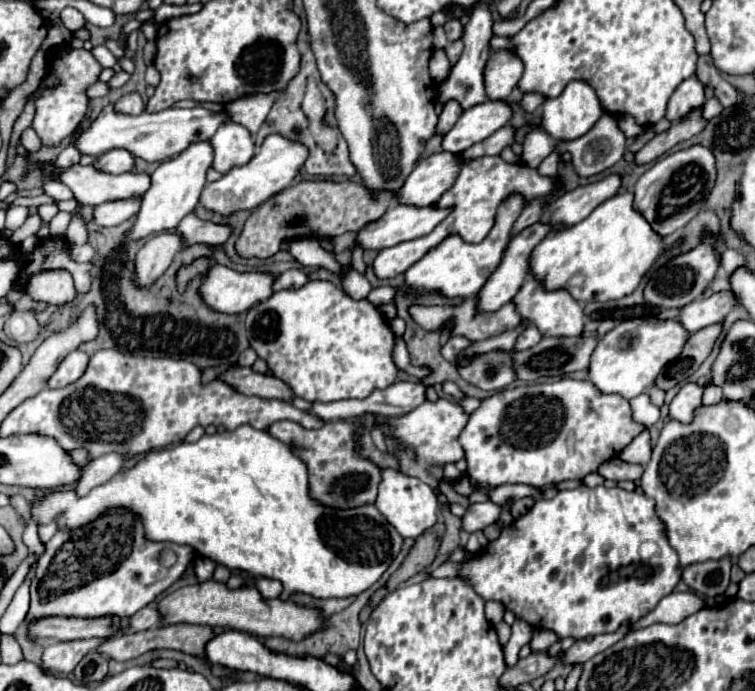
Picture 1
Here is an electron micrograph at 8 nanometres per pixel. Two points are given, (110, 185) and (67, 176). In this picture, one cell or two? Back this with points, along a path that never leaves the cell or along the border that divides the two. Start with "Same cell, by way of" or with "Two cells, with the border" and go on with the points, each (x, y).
Same cell, by way of (89, 183)

